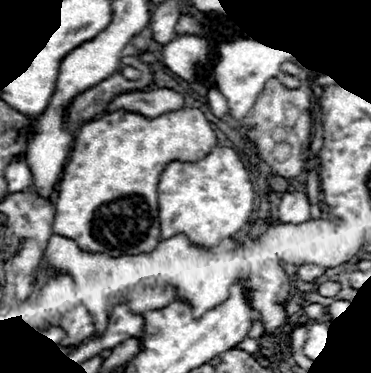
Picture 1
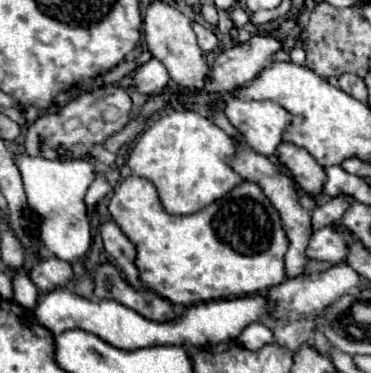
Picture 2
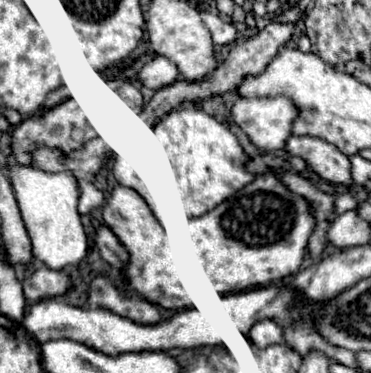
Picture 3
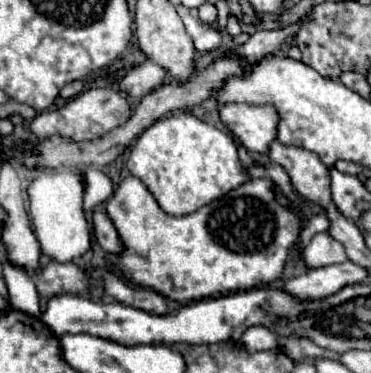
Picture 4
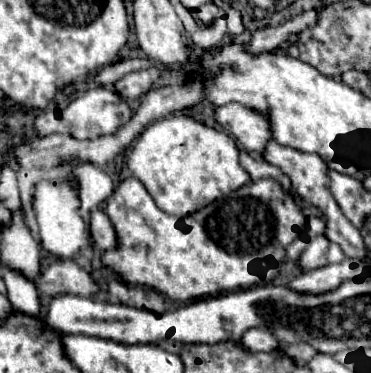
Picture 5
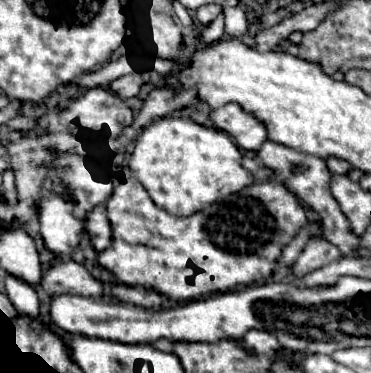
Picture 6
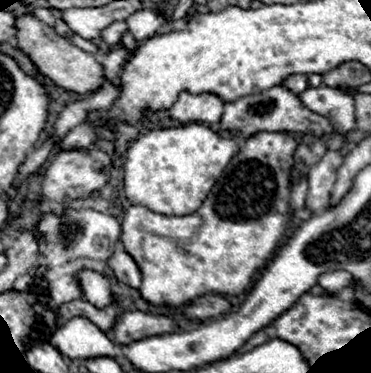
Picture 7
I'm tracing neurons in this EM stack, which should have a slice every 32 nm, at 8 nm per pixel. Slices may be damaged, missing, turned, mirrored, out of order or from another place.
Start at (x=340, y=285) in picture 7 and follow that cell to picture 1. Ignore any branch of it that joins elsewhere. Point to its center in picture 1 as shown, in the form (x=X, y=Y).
(x=17, y=176)

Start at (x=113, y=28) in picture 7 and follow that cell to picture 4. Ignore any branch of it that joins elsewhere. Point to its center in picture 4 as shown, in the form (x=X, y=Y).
(x=207, y=13)

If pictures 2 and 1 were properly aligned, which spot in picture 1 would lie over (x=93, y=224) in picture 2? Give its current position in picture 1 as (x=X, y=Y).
(x=189, y=86)

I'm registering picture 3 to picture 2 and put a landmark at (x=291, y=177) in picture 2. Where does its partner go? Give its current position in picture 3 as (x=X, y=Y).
(x=311, y=166)

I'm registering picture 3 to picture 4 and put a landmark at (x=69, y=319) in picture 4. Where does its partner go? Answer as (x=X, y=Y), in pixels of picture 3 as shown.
(x=53, y=325)

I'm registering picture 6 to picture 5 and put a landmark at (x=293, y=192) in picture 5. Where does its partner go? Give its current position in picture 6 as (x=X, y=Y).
(x=293, y=192)

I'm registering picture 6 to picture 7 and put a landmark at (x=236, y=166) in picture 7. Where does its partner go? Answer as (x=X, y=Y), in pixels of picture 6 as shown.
(x=245, y=200)

